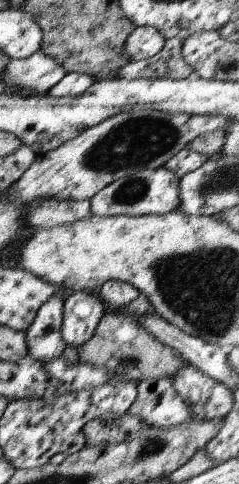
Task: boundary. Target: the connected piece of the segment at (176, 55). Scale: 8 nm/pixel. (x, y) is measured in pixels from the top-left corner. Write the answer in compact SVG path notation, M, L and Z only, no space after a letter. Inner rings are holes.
M177 37L168 39L161 52L152 58L129 61L122 66L116 77L126 79L186 79L193 73L182 57L182 41Z

